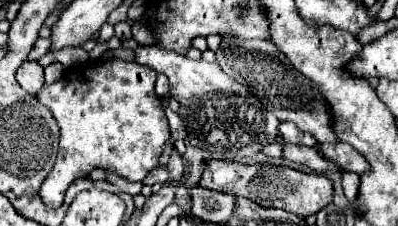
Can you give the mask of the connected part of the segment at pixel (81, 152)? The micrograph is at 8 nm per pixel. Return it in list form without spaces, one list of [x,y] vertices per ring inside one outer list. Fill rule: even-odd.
[[[119,58],[101,60],[95,64],[99,66],[69,68],[59,82],[49,86],[45,84],[37,94],[37,100],[51,110],[53,118],[61,128],[59,154],[57,154],[55,166],[39,188],[39,196],[51,208],[59,208],[63,204],[67,186],[75,178],[85,178],[93,168],[107,168],[131,182],[141,182],[159,164],[165,142],[171,136],[167,116],[161,108],[161,98],[155,94],[157,72],[153,68],[147,68],[135,62],[125,62]]]

